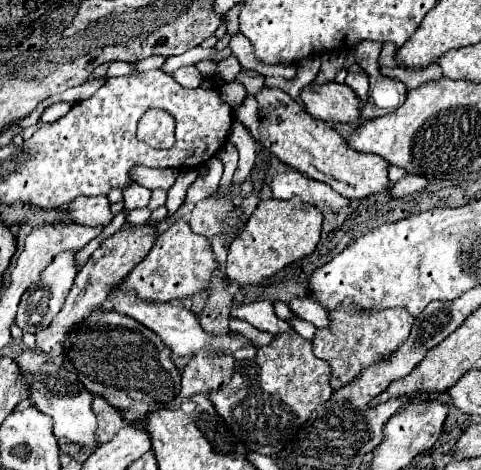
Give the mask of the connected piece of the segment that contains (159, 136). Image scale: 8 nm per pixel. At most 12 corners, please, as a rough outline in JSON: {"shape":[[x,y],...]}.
{"shape":[[148,111],[140,121],[146,141],[156,149],[174,145],[174,119]]}

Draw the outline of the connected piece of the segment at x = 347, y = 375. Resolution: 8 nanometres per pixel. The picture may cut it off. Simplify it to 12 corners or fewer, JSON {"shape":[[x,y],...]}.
{"shape":[[404,309],[328,311],[312,349],[330,365],[332,389],[354,381],[402,345]]}

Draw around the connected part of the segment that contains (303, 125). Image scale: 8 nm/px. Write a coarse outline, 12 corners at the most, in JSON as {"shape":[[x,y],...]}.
{"shape":[[282,89],[246,95],[236,121],[282,163],[346,199],[388,189]]}

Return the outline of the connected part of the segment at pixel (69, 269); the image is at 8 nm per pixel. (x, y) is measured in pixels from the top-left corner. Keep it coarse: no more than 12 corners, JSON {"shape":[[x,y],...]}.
{"shape":[[62,251],[22,295],[16,323],[46,329],[78,273]]}

